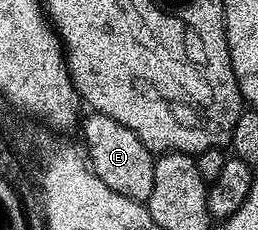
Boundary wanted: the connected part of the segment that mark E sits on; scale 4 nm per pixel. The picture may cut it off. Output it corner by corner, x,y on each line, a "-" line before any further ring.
90,112
81,121
82,140
86,143
84,156
90,171
108,186
108,190
116,190
116,194
124,194
124,198
132,198
139,202
149,201
152,194
152,178
154,177
155,153
128,130
128,126
120,126
116,118
108,118
99,112

